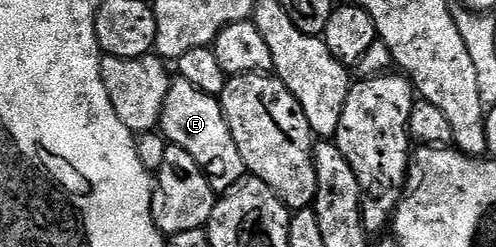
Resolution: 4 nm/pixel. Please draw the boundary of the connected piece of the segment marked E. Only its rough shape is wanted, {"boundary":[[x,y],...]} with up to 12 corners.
{"boundary":[[175,79],[160,131],[188,150],[215,193],[243,183],[246,163],[219,97]]}

